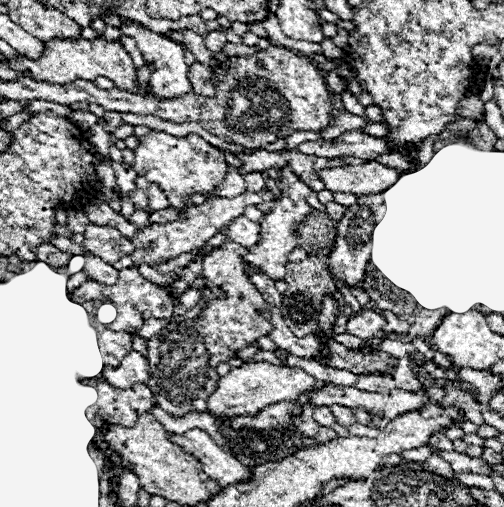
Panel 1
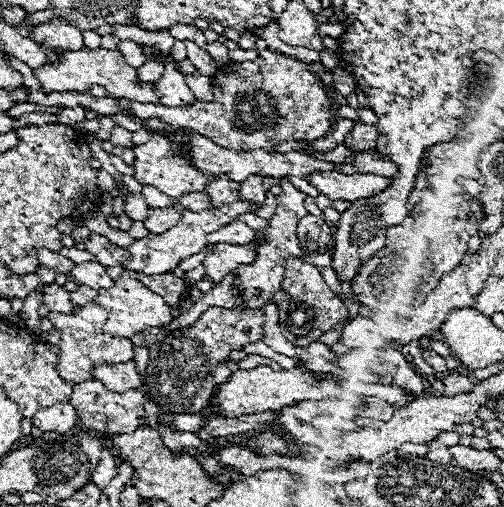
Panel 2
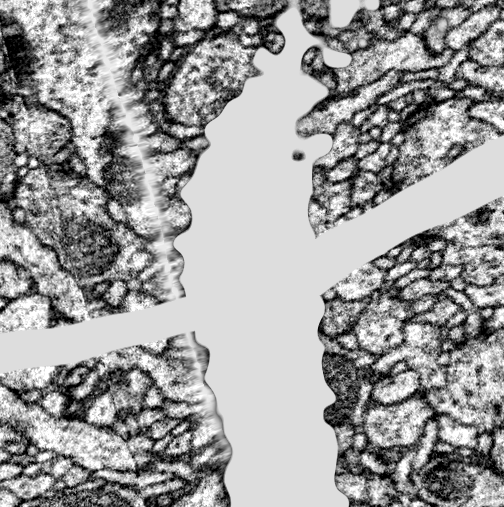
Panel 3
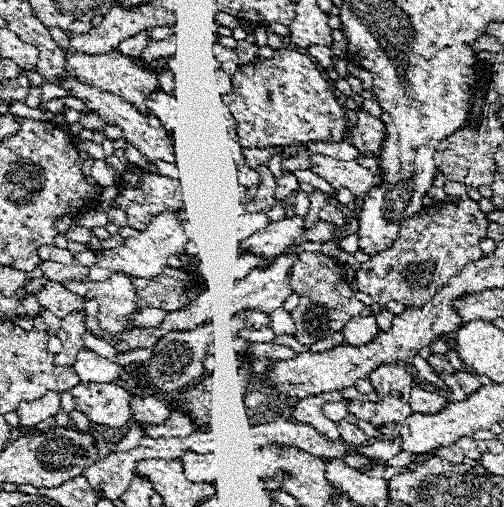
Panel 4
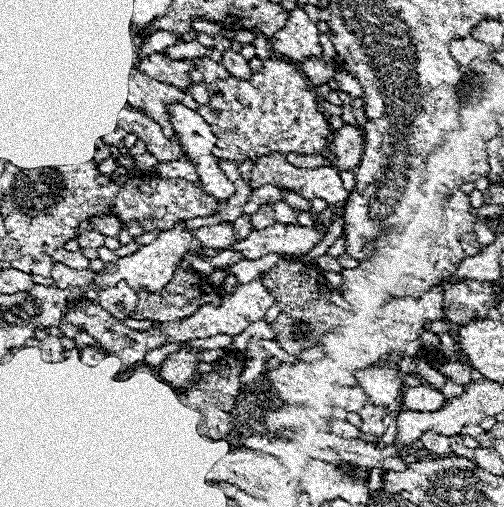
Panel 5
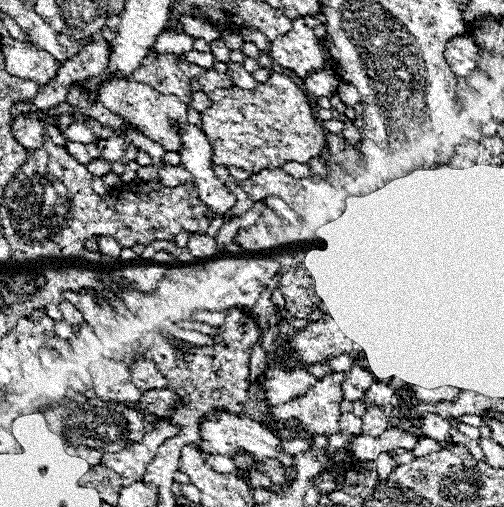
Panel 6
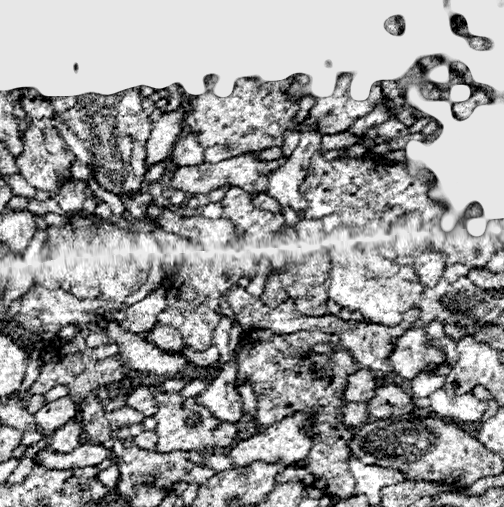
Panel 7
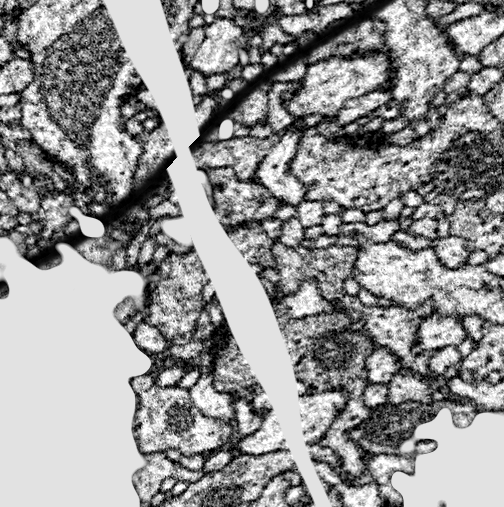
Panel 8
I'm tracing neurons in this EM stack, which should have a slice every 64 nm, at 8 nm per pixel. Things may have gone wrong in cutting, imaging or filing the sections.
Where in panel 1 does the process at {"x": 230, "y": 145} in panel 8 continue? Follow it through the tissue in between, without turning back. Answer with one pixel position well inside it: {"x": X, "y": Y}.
{"x": 373, "y": 178}

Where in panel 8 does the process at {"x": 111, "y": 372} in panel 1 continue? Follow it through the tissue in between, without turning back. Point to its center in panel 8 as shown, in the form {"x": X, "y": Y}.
{"x": 437, "y": 331}

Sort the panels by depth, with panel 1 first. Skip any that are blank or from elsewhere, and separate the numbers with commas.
1, 2, 3, 4, 5, 6, 7, 8

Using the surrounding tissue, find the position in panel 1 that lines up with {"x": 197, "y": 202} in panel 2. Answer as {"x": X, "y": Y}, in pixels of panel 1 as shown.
{"x": 200, "y": 196}

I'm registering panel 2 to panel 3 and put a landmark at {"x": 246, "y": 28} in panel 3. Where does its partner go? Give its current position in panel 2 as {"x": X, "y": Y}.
{"x": 250, "y": 44}

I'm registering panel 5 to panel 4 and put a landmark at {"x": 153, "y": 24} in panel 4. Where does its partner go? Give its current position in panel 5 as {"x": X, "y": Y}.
{"x": 166, "y": 29}

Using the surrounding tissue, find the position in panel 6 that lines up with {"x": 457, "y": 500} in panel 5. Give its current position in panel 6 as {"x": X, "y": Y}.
{"x": 457, "y": 491}

